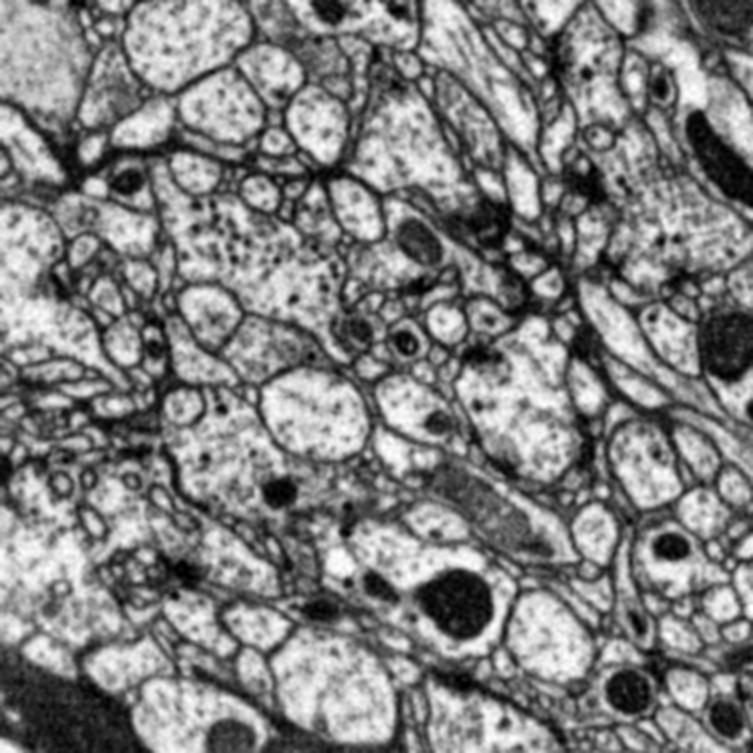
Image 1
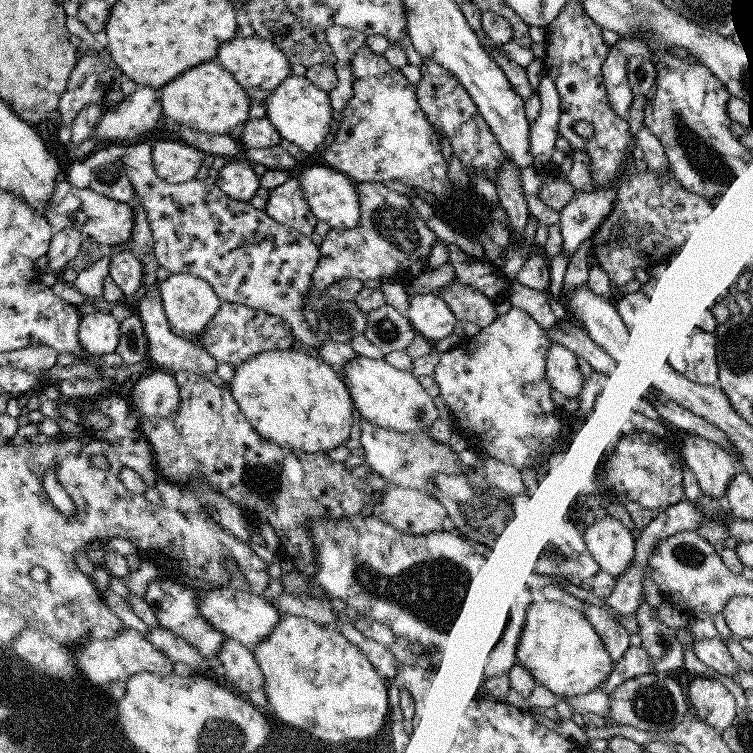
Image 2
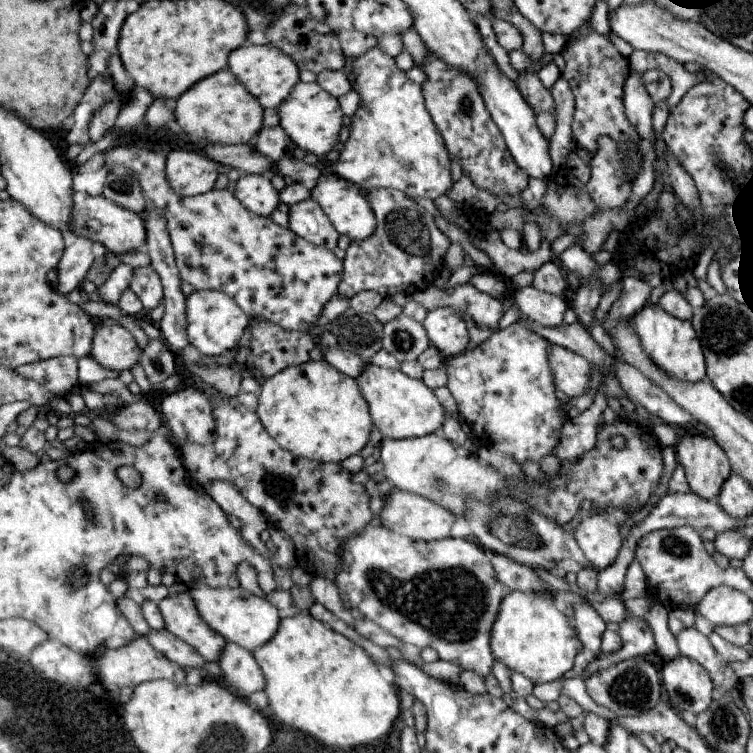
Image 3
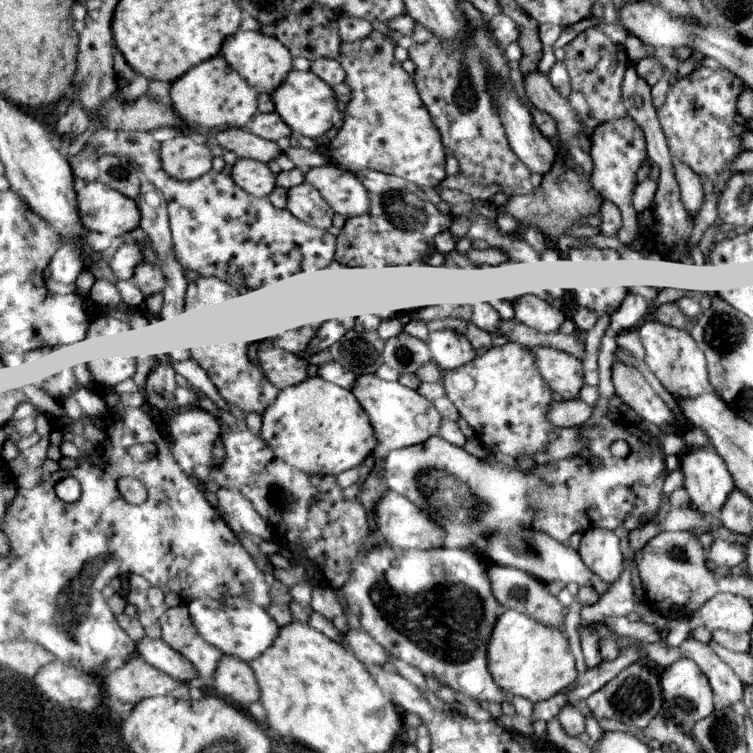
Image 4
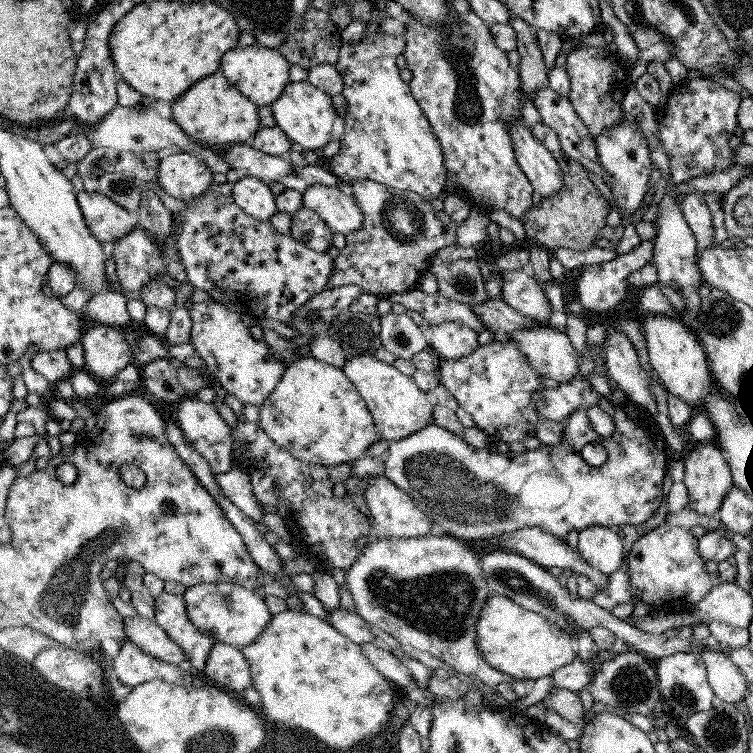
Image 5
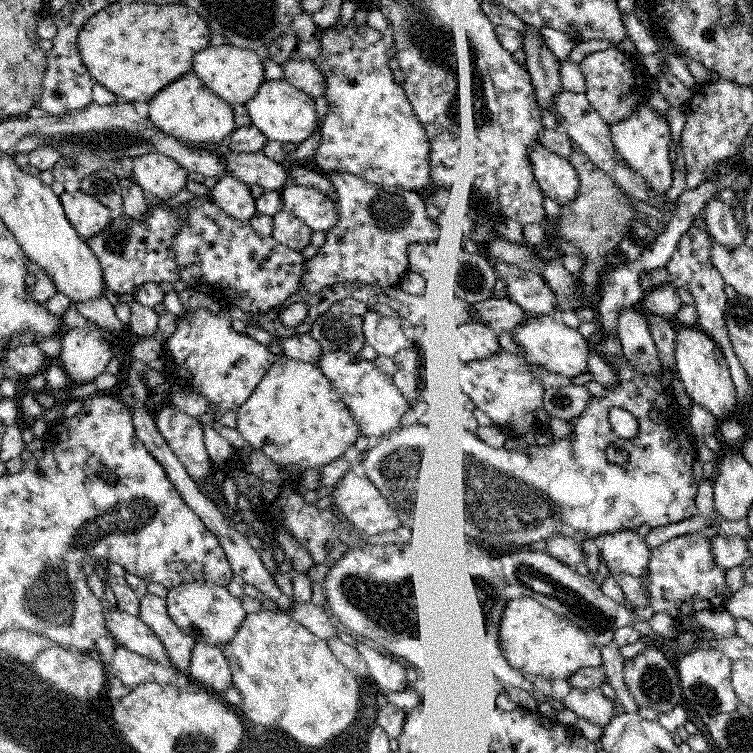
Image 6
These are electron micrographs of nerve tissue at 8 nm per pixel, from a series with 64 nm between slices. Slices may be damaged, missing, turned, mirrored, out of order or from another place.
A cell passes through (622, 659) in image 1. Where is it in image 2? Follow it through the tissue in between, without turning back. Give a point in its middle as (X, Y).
(637, 662)

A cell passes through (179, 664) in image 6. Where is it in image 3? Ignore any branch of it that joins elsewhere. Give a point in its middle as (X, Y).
(180, 614)

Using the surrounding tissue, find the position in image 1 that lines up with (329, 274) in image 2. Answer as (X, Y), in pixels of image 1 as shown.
(354, 288)

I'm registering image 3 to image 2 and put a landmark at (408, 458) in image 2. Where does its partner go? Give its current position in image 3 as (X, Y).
(424, 467)

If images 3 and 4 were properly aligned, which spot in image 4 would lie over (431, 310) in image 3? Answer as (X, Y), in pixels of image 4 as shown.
(433, 326)

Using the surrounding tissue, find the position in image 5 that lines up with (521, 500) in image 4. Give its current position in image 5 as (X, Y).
(520, 493)

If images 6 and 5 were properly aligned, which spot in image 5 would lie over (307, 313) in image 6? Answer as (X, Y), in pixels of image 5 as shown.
(325, 313)

